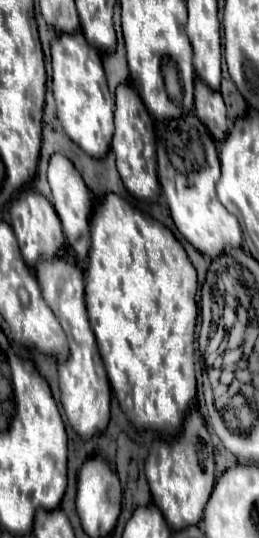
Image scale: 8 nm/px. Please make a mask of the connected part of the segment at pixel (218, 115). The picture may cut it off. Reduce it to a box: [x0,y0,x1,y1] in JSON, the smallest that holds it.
[194,80,228,142]

